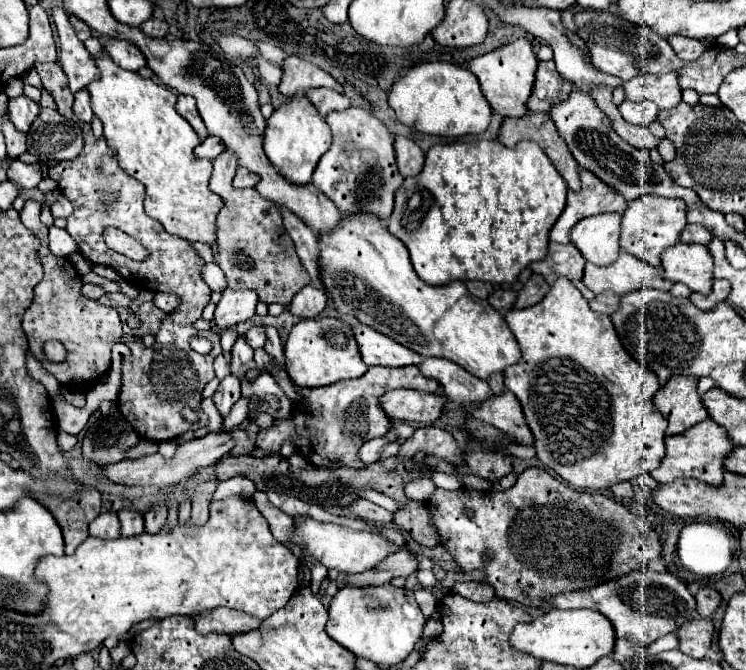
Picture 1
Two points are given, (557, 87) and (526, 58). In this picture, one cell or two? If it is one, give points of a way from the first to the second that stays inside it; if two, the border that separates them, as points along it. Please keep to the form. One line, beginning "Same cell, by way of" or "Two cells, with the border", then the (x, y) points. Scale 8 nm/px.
Two cells, with the border (527, 112), (526, 103), (528, 102), (529, 96), (531, 95), (534, 86), (535, 74), (538, 68), (539, 60)

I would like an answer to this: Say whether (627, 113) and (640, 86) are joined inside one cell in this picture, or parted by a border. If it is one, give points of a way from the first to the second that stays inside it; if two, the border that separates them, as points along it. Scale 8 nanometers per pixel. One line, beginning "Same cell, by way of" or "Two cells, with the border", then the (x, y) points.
Two cells, with the border (626, 100), (628, 100), (629, 102), (640, 102), (650, 100), (656, 103), (656, 105), (661, 110)

